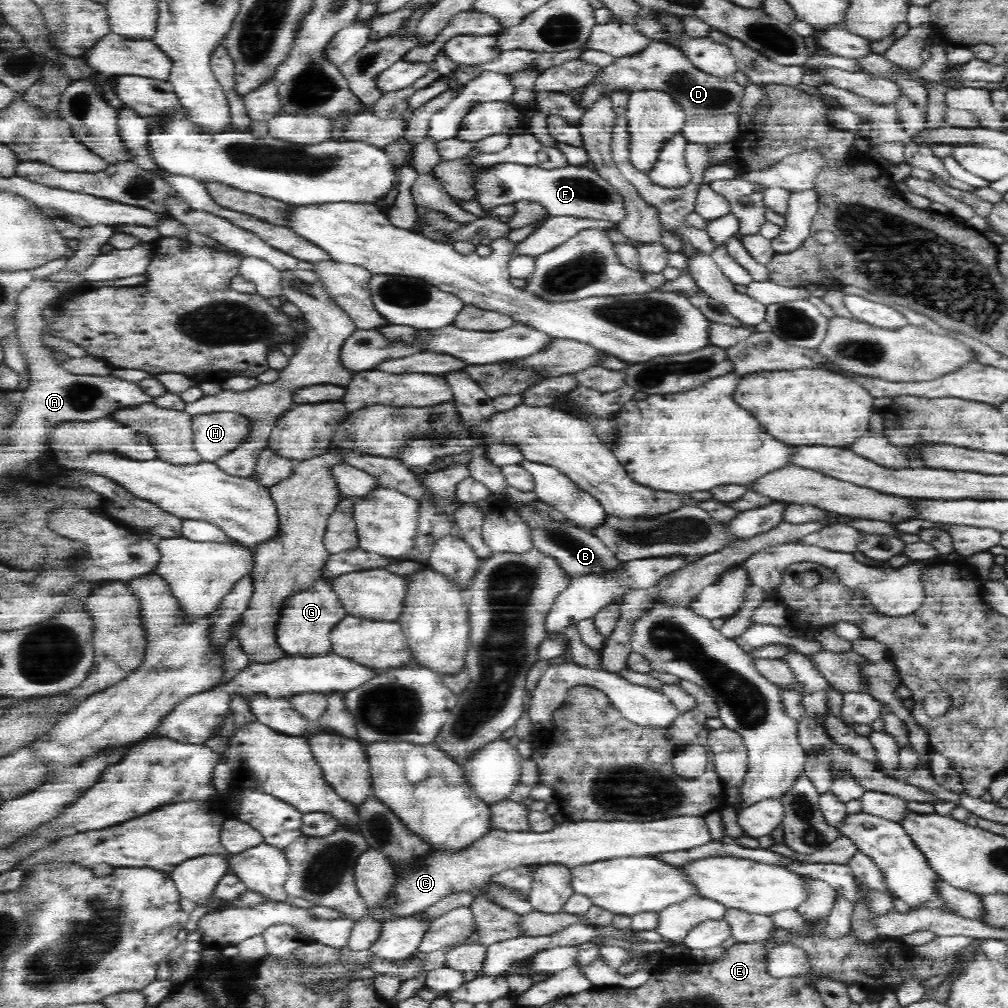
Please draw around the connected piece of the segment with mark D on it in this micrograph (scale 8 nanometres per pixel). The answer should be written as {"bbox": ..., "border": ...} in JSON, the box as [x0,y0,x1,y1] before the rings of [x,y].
{"bbox":[582,40,744,120],"border":[[[653,40],[640,54],[619,57],[619,61],[607,66],[604,74],[600,74],[583,96],[582,106],[590,106],[600,99],[610,97],[614,120],[624,117],[627,111],[629,94],[640,91],[658,91],[669,96],[676,103],[680,111],[684,111],[684,118],[712,118],[720,115],[736,115],[744,88],[734,80],[719,80],[705,74],[696,68],[687,55],[680,54],[676,47],[668,43]]]}

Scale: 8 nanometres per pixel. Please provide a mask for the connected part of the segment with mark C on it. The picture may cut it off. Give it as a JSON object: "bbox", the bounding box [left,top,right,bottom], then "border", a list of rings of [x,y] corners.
{"bbox":[365,816,711,947],"border":[[[678,816],[650,821],[602,821],[602,820],[580,820],[563,823],[556,823],[550,832],[512,832],[501,829],[493,829],[485,833],[482,837],[472,840],[470,844],[444,848],[430,846],[428,852],[417,853],[410,856],[408,860],[402,861],[395,868],[393,873],[393,884],[386,890],[385,896],[376,905],[366,905],[365,914],[380,915],[383,920],[399,919],[411,917],[426,912],[436,904],[443,903],[444,900],[452,896],[471,896],[473,905],[470,907],[475,916],[476,942],[487,947],[496,944],[498,941],[514,940],[526,936],[523,925],[523,915],[514,912],[500,911],[495,904],[487,899],[486,889],[490,886],[490,879],[503,870],[516,868],[517,866],[538,866],[546,862],[556,862],[566,864],[569,868],[578,864],[586,864],[594,860],[606,860],[623,856],[644,856],[646,854],[656,854],[656,852],[670,852],[670,850],[680,850],[698,846],[711,840],[708,826],[703,816]]]}

